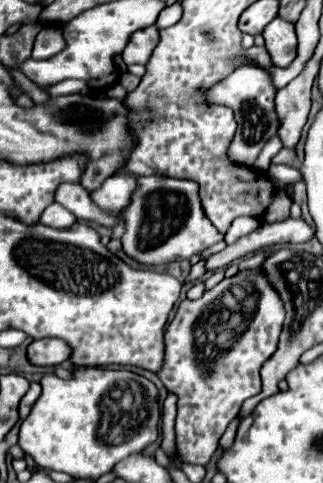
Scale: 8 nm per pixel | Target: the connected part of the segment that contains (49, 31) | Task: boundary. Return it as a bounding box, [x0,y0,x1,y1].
[32,26,66,60]

